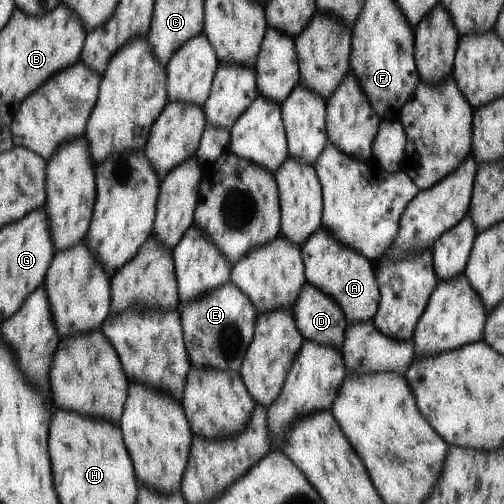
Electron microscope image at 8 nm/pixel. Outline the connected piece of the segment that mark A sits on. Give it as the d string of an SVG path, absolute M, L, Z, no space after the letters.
M320 225L320 228L304 242L301 253L302 260L304 260L306 282L310 286L316 286L316 290L324 292L324 296L336 300L338 306L342 306L340 310L344 312L347 324L373 320L380 300L373 270L374 263L362 254L358 254L356 250L352 250L336 240L334 234L330 234Z

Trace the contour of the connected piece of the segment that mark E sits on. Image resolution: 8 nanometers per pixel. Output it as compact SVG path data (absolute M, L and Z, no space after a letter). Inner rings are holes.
M228 281L224 286L210 290L208 294L202 294L200 298L194 298L192 302L185 302L179 313L181 314L184 342L191 365L200 366L200 368L210 366L216 370L232 370L233 373L238 372L240 374L247 348L254 338L257 317L256 308L252 306L252 300L248 298L248 294L244 294L236 284Z

